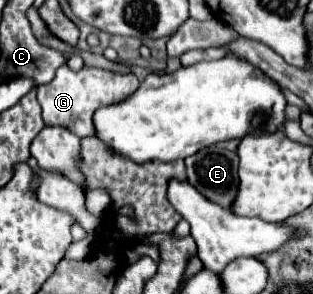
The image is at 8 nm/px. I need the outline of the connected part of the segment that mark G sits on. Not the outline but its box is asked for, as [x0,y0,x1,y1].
[36,64,140,139]

